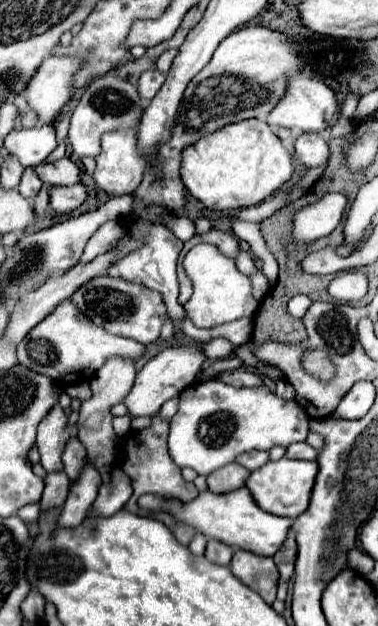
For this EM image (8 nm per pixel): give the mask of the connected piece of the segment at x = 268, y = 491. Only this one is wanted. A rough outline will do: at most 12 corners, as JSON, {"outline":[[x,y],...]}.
{"outline":[[280,458],[250,474],[262,510],[308,510],[318,462]]}

